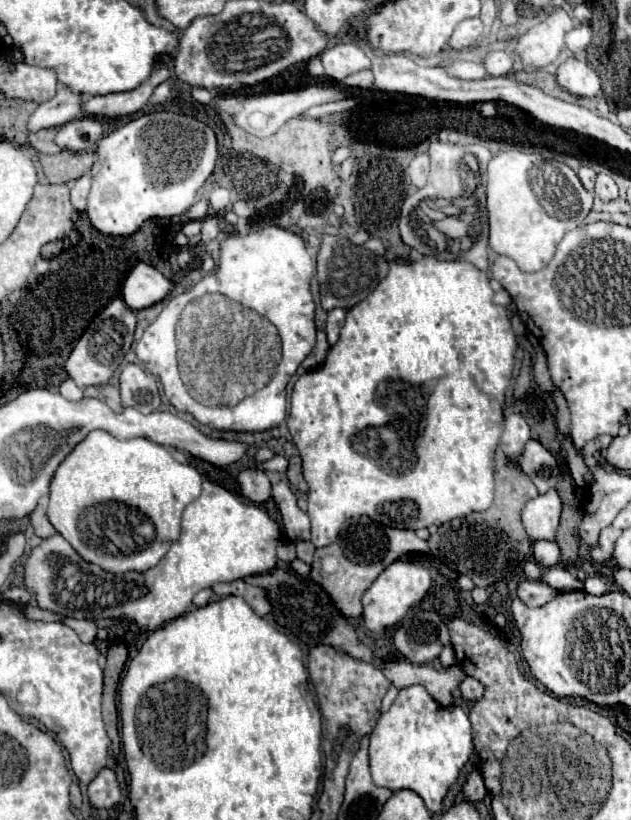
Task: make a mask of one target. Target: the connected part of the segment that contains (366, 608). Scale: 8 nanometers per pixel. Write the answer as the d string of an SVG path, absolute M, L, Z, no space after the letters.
M397 560L389 564L379 578L369 586L369 590L363 594L363 622L371 632L381 632L387 626L393 626L401 622L409 608L413 608L417 602L423 600L427 590L431 588L431 574L427 568L413 564L413 562L403 562Z

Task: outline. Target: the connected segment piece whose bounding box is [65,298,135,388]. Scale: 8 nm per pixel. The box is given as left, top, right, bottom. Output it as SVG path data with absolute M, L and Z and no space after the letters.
M115 298L111 302L111 308L105 308L103 312L99 312L99 316L95 316L95 320L85 330L85 334L79 338L77 346L73 348L71 356L65 362L67 374L73 378L73 382L79 388L107 384L117 364L127 354L133 342L133 332L135 332L135 312L121 298Z

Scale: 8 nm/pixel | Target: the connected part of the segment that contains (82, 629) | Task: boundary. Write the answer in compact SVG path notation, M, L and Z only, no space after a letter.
M63 618L63 622L73 628L77 632L77 636L83 640L83 642L93 642L95 636L97 636L97 624L95 622L89 622L89 620L73 620L73 618Z

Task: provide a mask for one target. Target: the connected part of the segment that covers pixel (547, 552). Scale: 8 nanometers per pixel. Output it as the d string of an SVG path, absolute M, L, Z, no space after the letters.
M537 540L533 544L533 558L537 560L539 566L551 568L555 564L559 564L559 546L557 542L549 542L549 540Z

